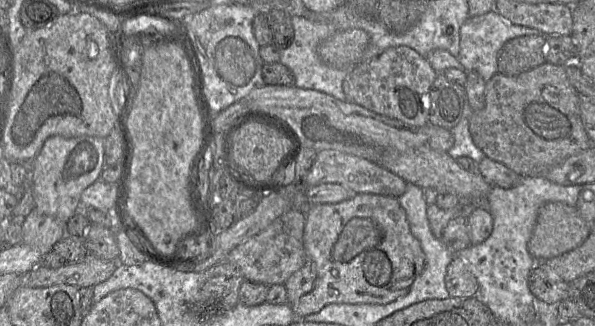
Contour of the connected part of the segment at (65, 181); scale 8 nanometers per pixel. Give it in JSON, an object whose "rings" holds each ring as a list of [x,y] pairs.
{"rings":[[[51,136],[44,142],[37,156],[30,163],[25,163],[32,171],[33,197],[36,210],[62,220],[68,220],[78,211],[84,211],[81,210],[81,194],[100,178],[100,174],[105,167],[104,139],[94,136],[73,138]]]}

